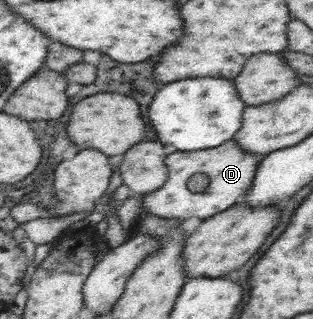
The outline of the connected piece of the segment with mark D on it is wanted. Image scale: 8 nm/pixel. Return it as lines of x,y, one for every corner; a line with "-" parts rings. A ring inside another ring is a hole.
233,139
212,149
189,152
170,151
166,156
168,168
166,183
159,190
142,197
143,208
159,218
200,218
204,221
217,212
223,212
238,202
242,202
264,156
265,154
245,152
238,141
-
193,174
206,174
210,178
205,192
191,192
187,187
187,182

